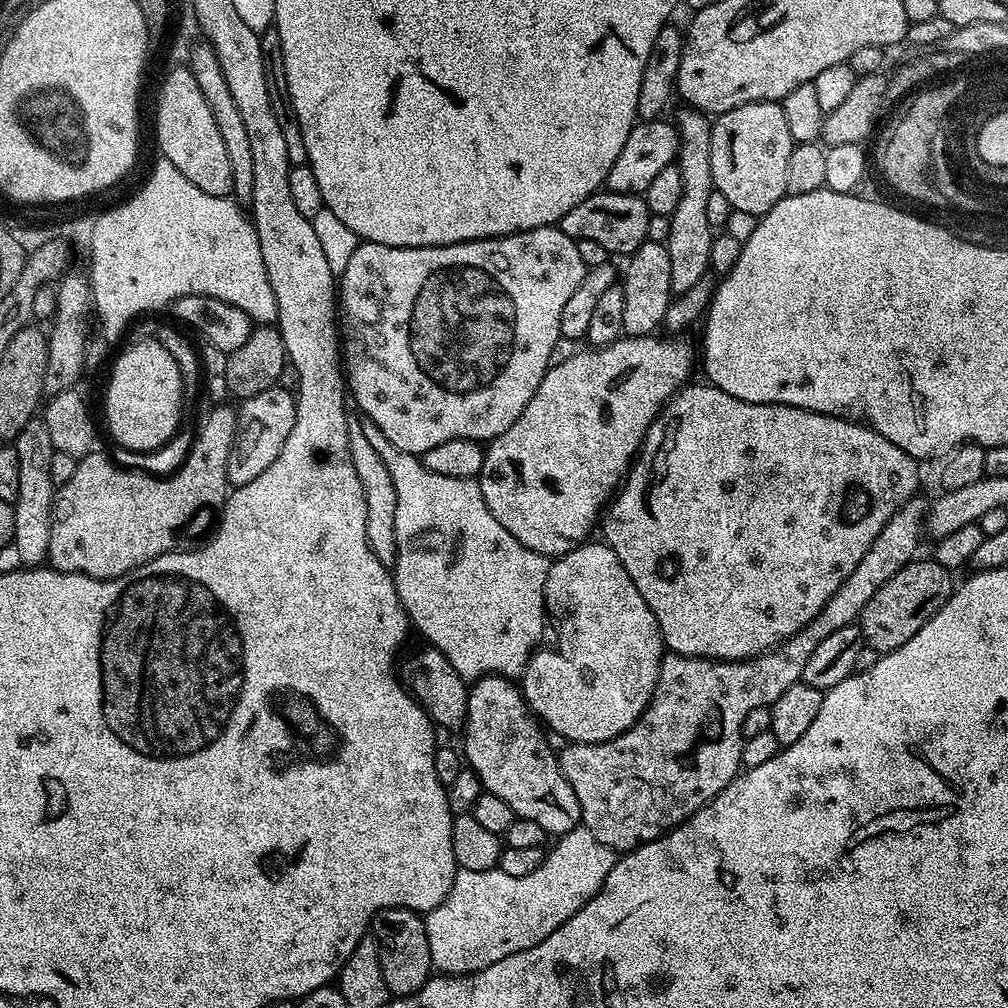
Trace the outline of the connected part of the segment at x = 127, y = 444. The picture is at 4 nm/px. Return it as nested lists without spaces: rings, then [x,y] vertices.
[[[159,339],[140,340],[130,345],[112,368],[108,393],[104,396],[108,432],[122,447],[132,452],[152,452],[175,434],[184,403],[186,397],[182,374],[170,350],[166,350]]]

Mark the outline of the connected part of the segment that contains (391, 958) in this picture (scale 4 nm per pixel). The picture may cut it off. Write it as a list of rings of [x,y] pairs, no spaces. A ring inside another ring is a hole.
[[[387,908],[376,913],[370,925],[371,935],[380,946],[380,965],[382,978],[393,997],[409,996],[418,990],[433,975],[430,958],[430,942],[426,938],[424,921],[408,908]]]

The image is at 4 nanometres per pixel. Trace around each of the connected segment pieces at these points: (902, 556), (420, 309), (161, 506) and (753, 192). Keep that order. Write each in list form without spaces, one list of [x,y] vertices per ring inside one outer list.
[[[917,494],[906,501],[896,513],[884,523],[878,538],[862,554],[862,562],[854,568],[850,578],[838,586],[838,590],[826,602],[826,606],[813,618],[804,624],[793,636],[789,636],[783,644],[763,652],[760,656],[751,656],[749,660],[706,660],[702,656],[665,655],[660,663],[660,677],[656,683],[654,694],[634,726],[618,738],[607,740],[601,744],[569,743],[564,749],[559,749],[558,759],[560,769],[570,782],[574,794],[578,798],[580,818],[583,827],[598,838],[608,848],[617,854],[632,852],[641,844],[648,844],[660,836],[666,835],[678,825],[692,817],[704,804],[711,802],[714,797],[731,780],[736,779],[742,771],[740,755],[744,749],[744,719],[750,710],[770,706],[790,686],[801,683],[806,661],[810,654],[824,639],[830,638],[834,630],[842,630],[847,624],[856,624],[862,610],[874,594],[902,566],[906,566],[917,555],[916,547],[920,544],[920,531],[926,528],[926,517],[930,507],[929,501]]]
[[[556,226],[515,232],[509,236],[494,236],[490,240],[467,240],[461,244],[443,244],[433,248],[399,248],[398,246],[382,246],[375,242],[360,243],[354,250],[349,264],[346,265],[346,270],[339,273],[338,276],[338,308],[342,313],[342,371],[346,377],[346,388],[350,393],[351,403],[353,400],[364,411],[363,415],[372,420],[374,426],[378,426],[378,430],[382,430],[382,434],[386,434],[386,438],[390,438],[390,442],[394,442],[394,446],[398,446],[398,450],[409,452],[411,456],[423,457],[426,450],[430,450],[433,446],[438,446],[442,442],[450,442],[454,438],[490,442],[494,437],[501,436],[503,432],[510,430],[510,426],[514,426],[514,422],[518,422],[518,414],[522,414],[522,410],[526,410],[526,402],[530,402],[530,398],[534,398],[542,378],[548,372],[555,342],[561,335],[562,306],[566,306],[566,301],[570,299],[570,294],[574,294],[574,290],[578,290],[578,282],[582,282],[585,271],[586,267],[582,262],[581,255],[578,254],[576,241],[570,239],[567,234],[561,232],[559,227]]]
[[[212,406],[201,418],[196,428],[196,441],[184,465],[165,480],[148,472],[119,468],[103,450],[91,452],[78,460],[70,482],[58,489],[52,502],[47,563],[57,572],[78,572],[95,580],[113,580],[159,556],[191,550],[215,532],[224,503],[228,501],[228,459],[236,433],[237,409],[224,407],[228,406]]]
[[[763,100],[719,113],[711,121],[712,187],[726,196],[732,210],[762,217],[788,195],[786,174],[794,141],[779,102]]]

